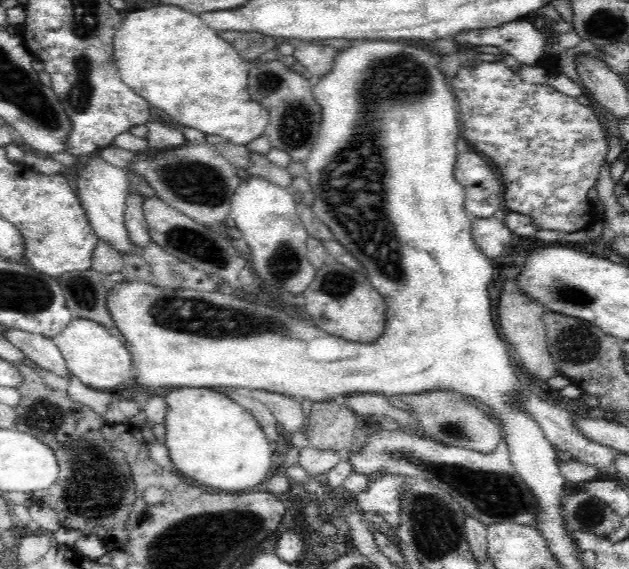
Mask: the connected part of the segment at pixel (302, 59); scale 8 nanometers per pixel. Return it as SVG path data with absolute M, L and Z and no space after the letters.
M298 38L286 41L294 46L295 50L292 55L295 57L295 61L307 67L315 80L324 77L326 73L330 72L334 57L340 53L338 48L330 45L308 44Z

